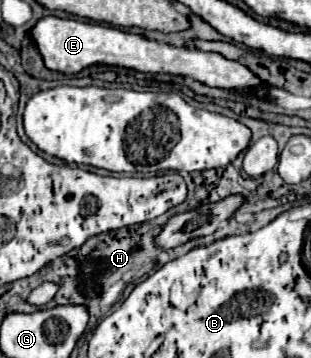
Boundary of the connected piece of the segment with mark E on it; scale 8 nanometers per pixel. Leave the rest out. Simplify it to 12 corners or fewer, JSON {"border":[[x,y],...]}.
{"border":[[92,21],[31,28],[45,66],[91,64],[187,76],[245,92],[261,84],[221,54],[177,48]]}

